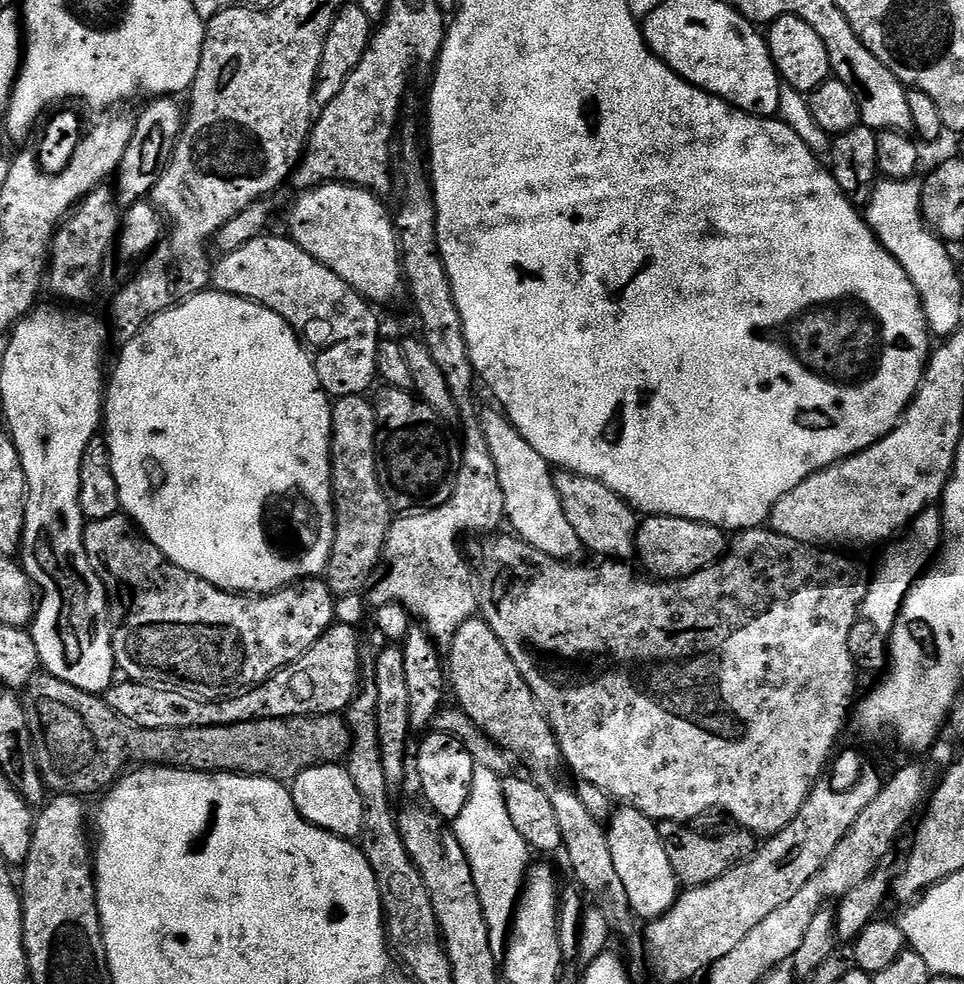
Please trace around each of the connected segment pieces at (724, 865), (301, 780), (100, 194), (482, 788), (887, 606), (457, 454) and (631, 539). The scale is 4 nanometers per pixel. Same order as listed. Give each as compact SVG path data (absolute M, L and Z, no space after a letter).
M661 820L658 824L660 837L664 840L666 854L670 857L670 866L674 866L677 881L685 889L697 888L706 882L714 882L714 878L722 878L726 870L746 862L756 852L758 837L755 832L748 832L742 827L733 827L733 832L711 840L700 832L695 832L695 827L678 820Z
M343 763L319 764L310 770L302 770L298 778L290 781L290 791L298 814L302 814L306 822L344 840L355 841L362 834L366 822L366 806L362 802L362 794L358 794L358 786L354 786Z
M101 186L81 200L54 237L54 259L46 280L52 284L52 292L64 300L88 300L96 292L96 283L104 272L104 263L111 258L118 244L122 208L118 196L111 187Z
M481 764L476 765L470 798L466 798L466 806L454 822L454 831L474 874L478 898L482 898L482 914L486 914L486 926L490 930L490 946L497 958L503 957L512 916L516 913L516 903L520 901L524 877L530 867L530 849L514 827L510 810L506 810L504 780L497 772L486 770L486 766Z
M933 506L927 512L923 512L909 524L904 540L893 541L880 562L880 573L871 577L868 585L868 593L864 599L862 609L863 619L874 622L874 626L882 633L891 635L900 608L904 604L906 594L913 584L923 575L927 562L925 557L928 548L939 549L942 544L943 515L939 507Z
M385 387L380 397L375 397L376 406L376 473L384 496L397 513L411 514L429 512L432 508L450 502L458 482L458 470L464 457L459 439L452 437L449 425L425 400L412 392L403 392L397 388Z
M577 472L555 473L558 498L562 502L562 510L566 510L566 518L574 531L578 533L583 547L592 551L596 558L628 562L636 555L636 530L638 513L632 505L624 501L614 490L610 490L602 482L594 478L586 478Z

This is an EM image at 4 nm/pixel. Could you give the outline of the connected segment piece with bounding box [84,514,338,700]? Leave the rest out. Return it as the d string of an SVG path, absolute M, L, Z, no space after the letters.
M124 514L87 521L84 545L90 566L94 566L109 597L120 595L128 611L124 625L115 629L112 649L117 669L130 680L179 686L191 690L197 697L210 700L234 696L264 683L286 665L296 663L337 619L337 597L323 579L297 580L286 588L263 594L228 592L170 562L166 554L162 554L162 550L158 550L158 546L154 546L154 542L150 542Z

